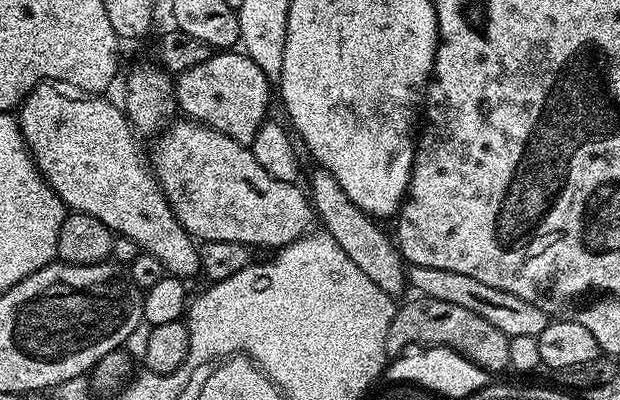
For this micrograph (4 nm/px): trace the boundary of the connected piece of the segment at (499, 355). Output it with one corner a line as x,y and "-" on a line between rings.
417,296
415,300
401,304
394,319
390,319
390,331
386,331
386,351
390,355
397,355
412,344
441,345
470,359
470,363
482,367
490,375
503,374
500,372
509,368
508,336
487,319
474,315
474,311
466,311
466,307
457,307
455,303
442,303
442,299

